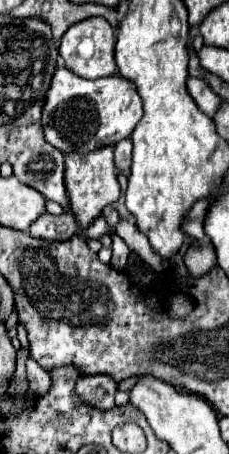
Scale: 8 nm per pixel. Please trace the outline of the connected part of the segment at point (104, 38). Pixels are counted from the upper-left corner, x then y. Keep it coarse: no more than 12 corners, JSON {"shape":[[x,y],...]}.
{"shape":[[101,17],[61,37],[65,67],[85,79],[115,75],[115,29]]}

